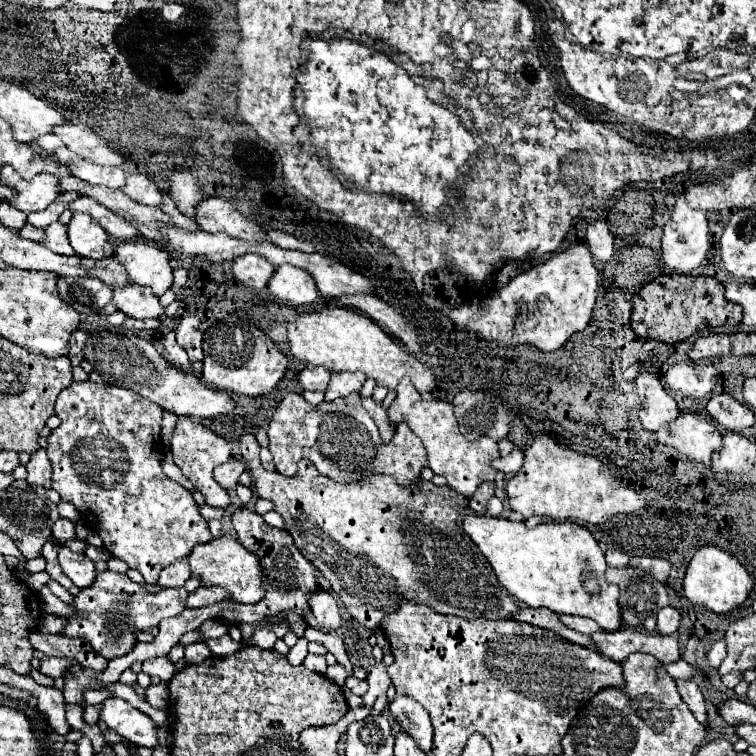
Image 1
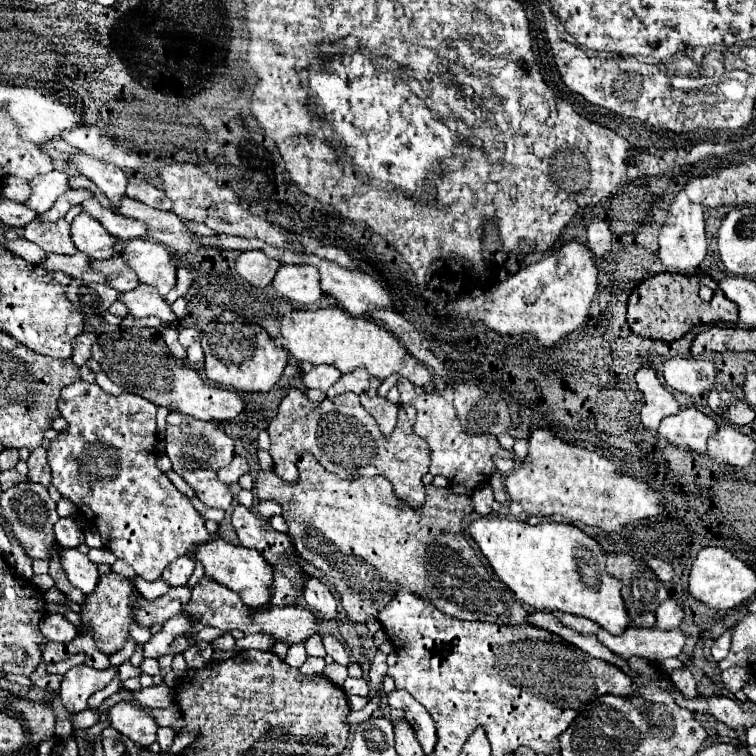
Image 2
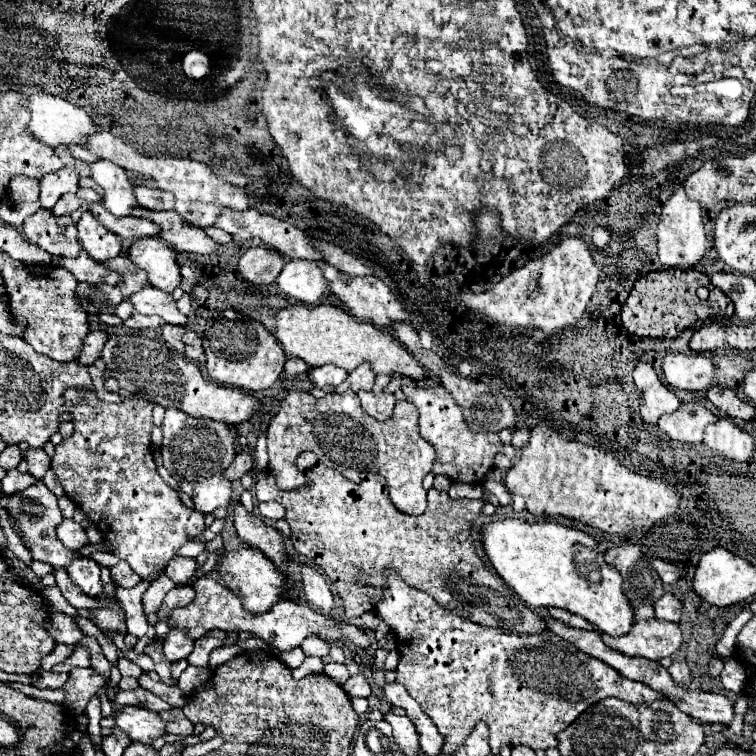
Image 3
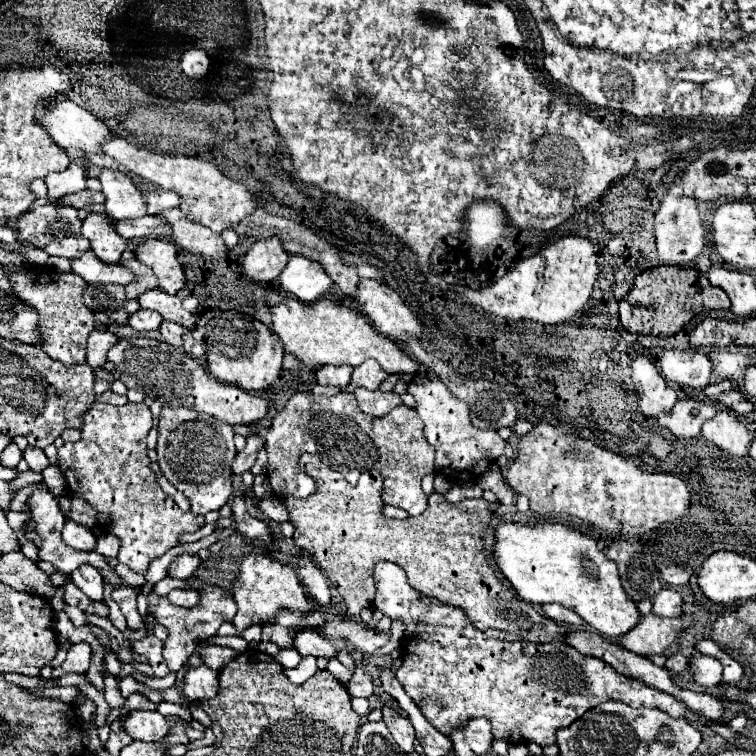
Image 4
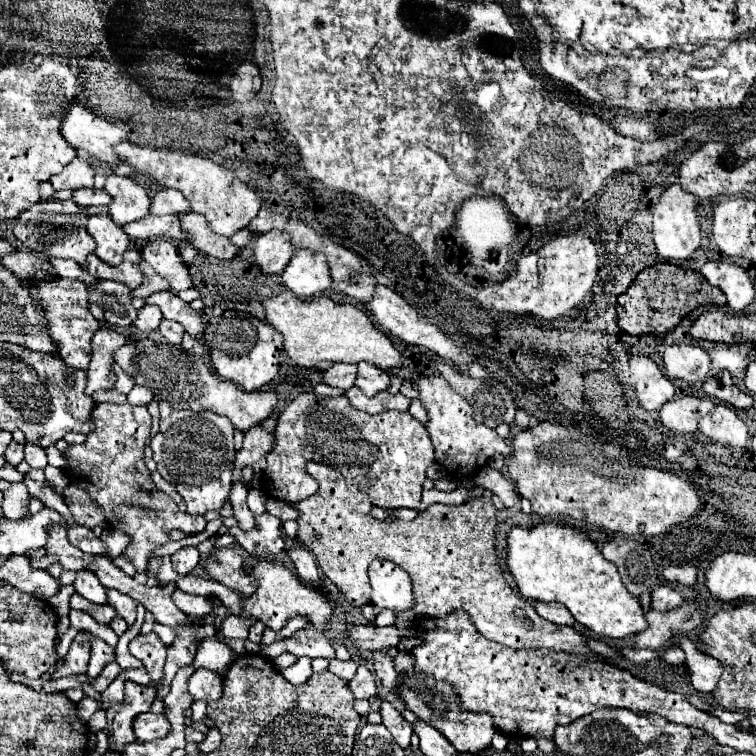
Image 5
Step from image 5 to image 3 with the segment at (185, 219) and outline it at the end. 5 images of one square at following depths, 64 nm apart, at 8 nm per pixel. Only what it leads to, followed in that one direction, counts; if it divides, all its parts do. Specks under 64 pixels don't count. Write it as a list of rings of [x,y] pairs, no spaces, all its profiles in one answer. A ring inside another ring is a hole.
[[[136,208],[134,216],[148,218],[160,226],[160,238],[174,246],[178,252],[194,252],[194,254],[216,254],[218,244],[202,230],[188,224],[176,210],[152,212],[146,208]]]

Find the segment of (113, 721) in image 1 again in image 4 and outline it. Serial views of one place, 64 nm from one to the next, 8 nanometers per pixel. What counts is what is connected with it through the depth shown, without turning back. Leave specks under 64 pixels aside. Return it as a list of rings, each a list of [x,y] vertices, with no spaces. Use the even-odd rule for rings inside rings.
[[[132,710],[128,714],[128,718],[124,720],[124,728],[126,732],[134,738],[134,740],[142,740],[142,742],[156,742],[162,740],[168,730],[170,724],[168,720],[158,714],[158,712],[150,712],[150,710]]]

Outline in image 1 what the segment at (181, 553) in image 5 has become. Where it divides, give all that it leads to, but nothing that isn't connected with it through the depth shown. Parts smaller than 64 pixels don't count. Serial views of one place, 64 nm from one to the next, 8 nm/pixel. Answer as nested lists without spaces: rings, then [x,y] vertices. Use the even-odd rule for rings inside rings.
[[[176,560],[176,564],[170,564],[168,568],[162,570],[158,584],[162,588],[180,588],[184,586],[184,582],[192,576],[192,572],[188,572],[188,560]]]

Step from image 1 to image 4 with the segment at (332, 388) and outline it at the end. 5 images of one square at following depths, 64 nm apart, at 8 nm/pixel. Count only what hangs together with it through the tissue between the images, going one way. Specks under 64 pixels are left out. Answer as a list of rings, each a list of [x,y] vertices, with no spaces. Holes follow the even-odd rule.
[[[364,360],[360,366],[354,368],[352,380],[350,380],[350,384],[348,384],[346,390],[352,392],[352,390],[358,388],[358,386],[362,386],[362,388],[366,388],[366,390],[376,390],[376,388],[384,382],[386,376],[388,376],[388,374],[376,364],[376,360]]]

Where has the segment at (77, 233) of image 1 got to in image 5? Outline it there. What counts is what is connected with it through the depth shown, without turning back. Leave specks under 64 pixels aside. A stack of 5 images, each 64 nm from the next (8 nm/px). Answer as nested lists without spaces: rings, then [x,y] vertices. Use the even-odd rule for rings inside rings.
[[[90,216],[88,234],[96,240],[96,256],[106,264],[120,264],[122,254],[130,246],[130,238],[114,224],[110,216]]]

